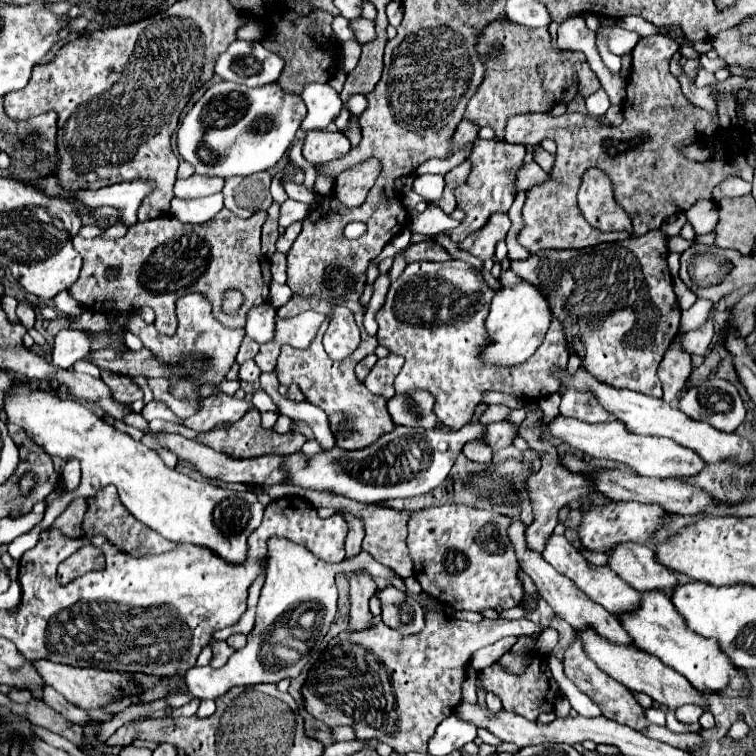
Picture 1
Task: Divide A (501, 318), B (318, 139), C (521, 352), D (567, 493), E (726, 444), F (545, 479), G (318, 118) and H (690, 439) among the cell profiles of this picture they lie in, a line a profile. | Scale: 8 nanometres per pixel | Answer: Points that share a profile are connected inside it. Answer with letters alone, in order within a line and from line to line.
A C
B
D F
E H
G

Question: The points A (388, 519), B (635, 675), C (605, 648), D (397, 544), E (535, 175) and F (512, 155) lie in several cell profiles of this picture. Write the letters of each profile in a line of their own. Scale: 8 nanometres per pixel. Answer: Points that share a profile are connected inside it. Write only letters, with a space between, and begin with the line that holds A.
A D
B C
E
F

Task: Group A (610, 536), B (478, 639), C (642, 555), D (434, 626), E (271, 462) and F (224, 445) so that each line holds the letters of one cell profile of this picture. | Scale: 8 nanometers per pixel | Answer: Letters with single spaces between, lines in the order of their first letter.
A
B D
C
E
F

